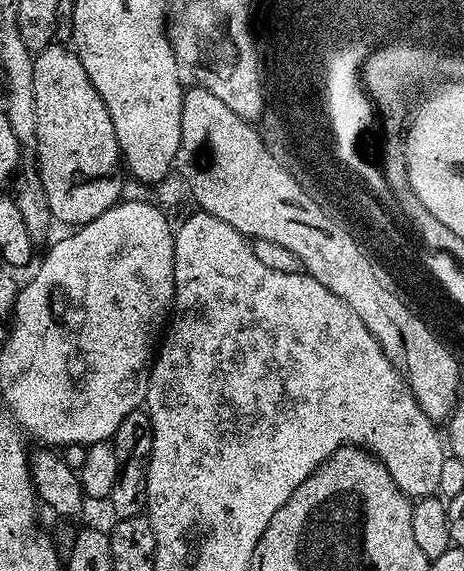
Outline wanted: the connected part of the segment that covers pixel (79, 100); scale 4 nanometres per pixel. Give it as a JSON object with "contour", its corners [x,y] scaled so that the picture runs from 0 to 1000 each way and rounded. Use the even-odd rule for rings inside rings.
{"contour":[[[110,79],[93,89],[73,96],[73,126],[69,128],[69,163],[78,170],[78,233],[73,235],[73,250],[82,257],[82,287],[78,298],[82,308],[91,312],[91,329],[103,345],[103,366],[110,378],[119,385],[125,384],[134,391],[153,391],[153,399],[166,401],[183,394],[190,387],[198,387],[207,380],[216,380],[216,373],[224,373],[233,364],[256,354],[267,342],[267,327],[263,335],[263,306],[265,282],[254,263],[254,249],[250,247],[250,226],[241,219],[241,205],[233,198],[233,191],[224,184],[224,177],[216,170],[216,163],[207,163],[207,149],[198,149],[198,142],[190,135],[190,128],[181,121],[181,114],[172,107],[168,91],[142,79]]]}

